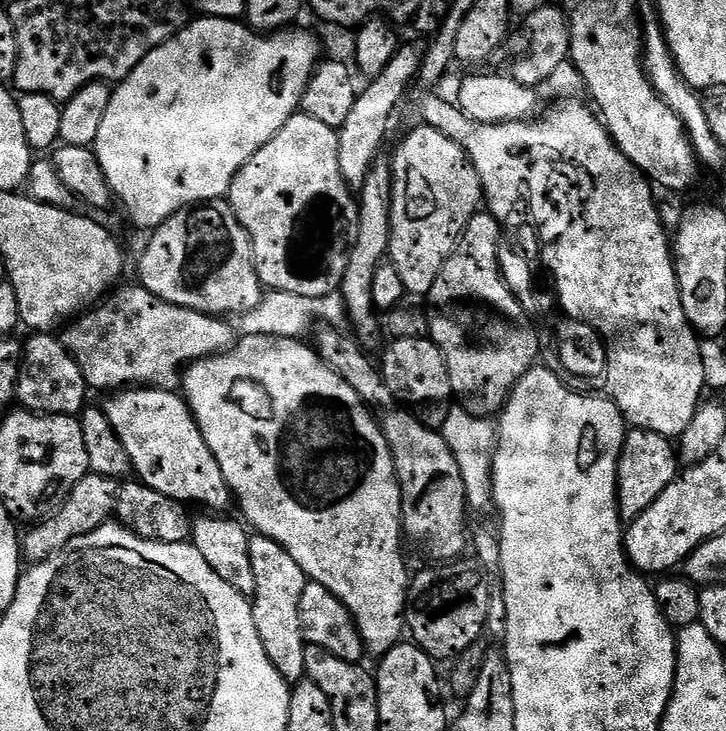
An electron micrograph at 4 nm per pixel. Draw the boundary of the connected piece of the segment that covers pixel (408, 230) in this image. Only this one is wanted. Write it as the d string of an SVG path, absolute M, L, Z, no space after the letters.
M419 126L400 144L400 149L396 152L396 157L391 157L392 165L392 237L390 238L390 246L388 247L388 256L390 262L398 270L398 274L402 277L402 286L405 293L413 296L427 297L428 291L434 286L434 282L438 282L438 274L442 274L442 266L452 257L452 253L456 250L461 236L464 234L464 228L470 222L470 218L481 211L482 201L484 200L484 187L480 185L480 179L476 173L476 167L472 165L468 155L464 153L464 148L458 142L454 142L450 138L446 138L446 134L442 134L438 130L427 126Z

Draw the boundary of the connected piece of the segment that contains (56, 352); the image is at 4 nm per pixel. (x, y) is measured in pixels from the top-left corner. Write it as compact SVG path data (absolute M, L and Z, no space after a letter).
M32 334L24 344L24 363L18 378L16 399L27 411L45 416L79 417L86 407L84 399L90 395L78 362L66 350L63 339L52 334Z

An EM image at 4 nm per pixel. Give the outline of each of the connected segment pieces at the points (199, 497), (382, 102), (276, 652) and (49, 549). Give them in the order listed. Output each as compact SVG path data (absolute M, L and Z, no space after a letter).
M129 386L109 396L112 397L102 404L104 413L122 446L126 446L139 483L158 490L158 494L166 494L166 498L201 504L201 509L216 514L233 503L232 491L226 478L222 478L222 466L218 466L218 458L206 446L206 438L202 438L202 430L183 395L161 388Z
M401 43L394 58L390 58L390 66L386 66L382 74L371 77L365 83L368 84L365 88L363 85L359 89L354 107L338 130L338 170L342 170L342 178L349 188L358 190L366 182L368 172L381 155L380 147L388 136L388 127L392 124L396 107L403 102L408 87L414 84L420 75L423 57L424 48L421 45Z
M259 534L252 536L250 542L250 563L254 565L254 590L255 596L251 597L252 601L252 621L254 626L258 626L258 638L262 638L262 646L266 650L266 658L270 658L270 662L274 662L274 670L278 670L278 674L282 674L282 678L289 682L305 679L304 671L306 670L306 650L304 649L304 635L302 634L302 618L300 617L300 603L302 602L302 590L306 590L306 586L310 583L307 576L304 575L302 566L298 566L298 562L294 562L294 558L290 558L290 554L282 546L278 546L278 542L274 542L270 538Z
M87 475L70 490L61 508L57 508L47 520L39 521L22 540L22 556L29 565L48 560L55 552L61 552L70 541L79 536L98 530L113 519L116 511L116 496L120 493L120 484L110 478Z

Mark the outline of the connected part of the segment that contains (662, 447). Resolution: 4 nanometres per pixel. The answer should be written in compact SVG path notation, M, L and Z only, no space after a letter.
M632 428L624 437L624 449L618 462L616 497L620 503L621 521L637 520L678 479L678 448L669 437L654 434L654 430Z

